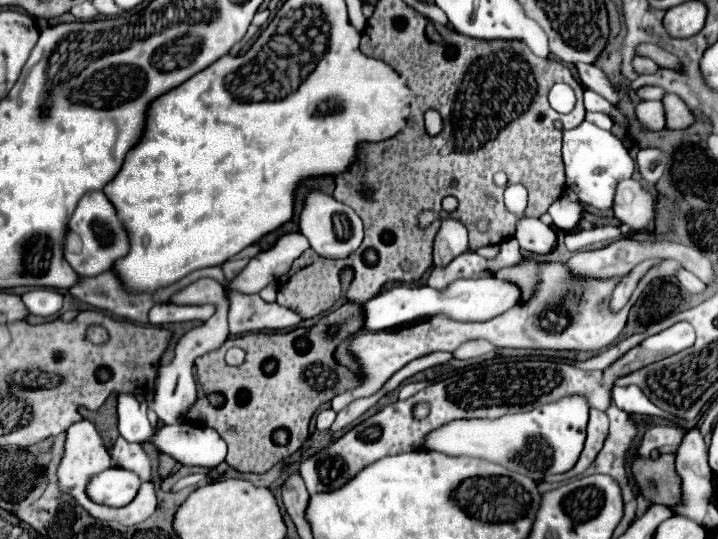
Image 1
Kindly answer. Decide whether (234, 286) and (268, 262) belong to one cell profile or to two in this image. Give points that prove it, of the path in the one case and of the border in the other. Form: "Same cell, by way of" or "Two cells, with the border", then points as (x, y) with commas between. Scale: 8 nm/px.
Same cell, by way of (256, 283)

